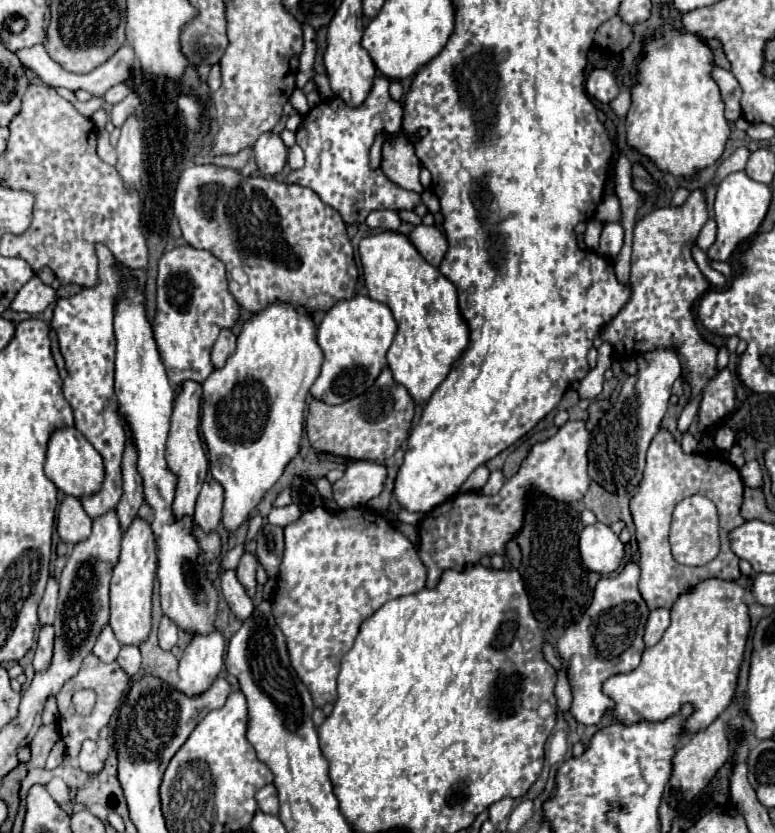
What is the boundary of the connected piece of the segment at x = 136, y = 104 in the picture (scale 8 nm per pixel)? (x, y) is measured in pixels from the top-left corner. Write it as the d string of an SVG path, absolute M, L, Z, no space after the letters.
M128 95L124 101L116 103L112 107L112 113L110 113L110 121L116 125L116 127L122 127L122 123L136 111L140 109L140 99L136 99L136 95Z

